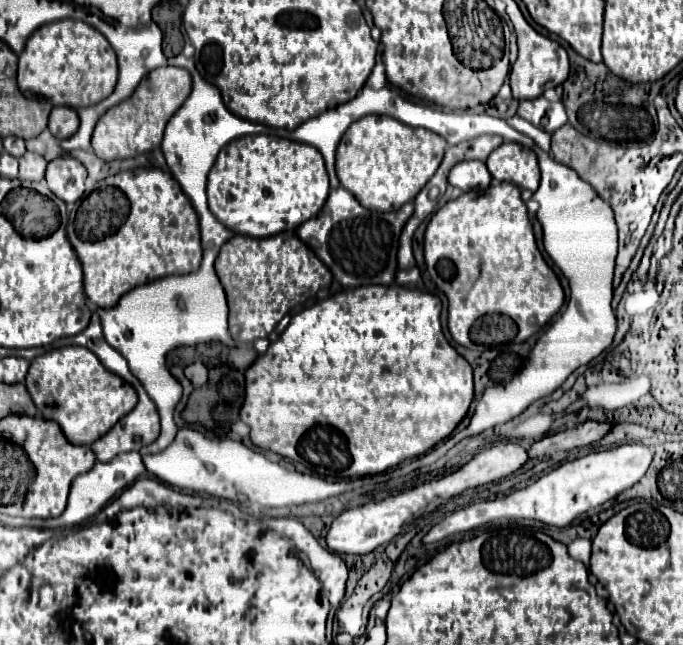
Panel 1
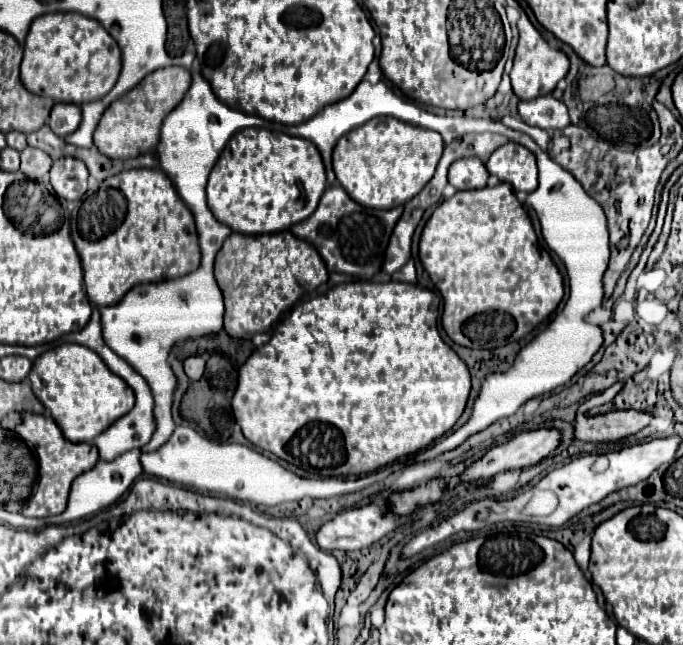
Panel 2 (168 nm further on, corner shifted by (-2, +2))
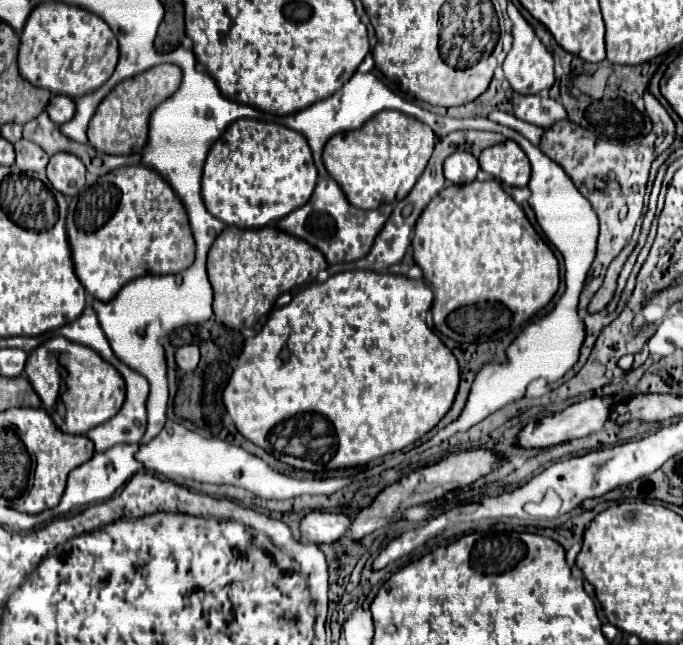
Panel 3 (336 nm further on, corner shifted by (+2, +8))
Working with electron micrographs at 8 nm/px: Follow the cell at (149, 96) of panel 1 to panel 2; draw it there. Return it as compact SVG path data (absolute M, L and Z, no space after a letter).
M182 66L160 68L148 74L138 86L126 92L122 98L114 100L94 132L94 146L108 158L136 158L140 154L152 152L160 140L160 128L164 118L174 110L174 106L184 98L190 88L190 72Z

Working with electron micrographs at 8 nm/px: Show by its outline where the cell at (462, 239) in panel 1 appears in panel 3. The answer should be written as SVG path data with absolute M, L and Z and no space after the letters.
M480 168L474 182L444 188L418 218L412 238L414 260L422 268L424 278L430 280L434 295L434 329L444 336L456 342L490 342L506 338L510 334L514 336L518 334L522 324L526 324L554 298L560 284L558 260L520 208L522 201L528 200L531 194L527 185L506 186Z

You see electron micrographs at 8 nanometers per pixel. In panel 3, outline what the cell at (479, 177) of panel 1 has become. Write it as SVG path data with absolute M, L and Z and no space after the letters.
M456 152L446 158L444 162L444 176L452 184L468 184L476 180L480 166L474 154L468 152Z

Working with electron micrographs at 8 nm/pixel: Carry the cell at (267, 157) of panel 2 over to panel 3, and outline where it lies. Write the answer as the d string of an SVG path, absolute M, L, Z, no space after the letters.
M242 118L226 128L206 158L202 200L206 210L228 226L262 228L304 206L314 192L316 178L312 150L300 132Z

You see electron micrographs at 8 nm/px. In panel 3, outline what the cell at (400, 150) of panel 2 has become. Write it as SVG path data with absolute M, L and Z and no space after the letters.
M380 112L360 130L334 134L324 146L324 166L340 184L348 202L356 208L376 208L400 202L424 172L434 150L434 134L430 126L400 112Z

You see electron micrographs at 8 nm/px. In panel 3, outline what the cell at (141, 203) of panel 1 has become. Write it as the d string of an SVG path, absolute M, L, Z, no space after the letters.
M142 164L110 170L92 186L84 188L78 194L76 206L72 206L68 212L66 234L72 248L72 260L78 280L96 300L102 302L112 300L118 290L132 278L144 274L176 274L186 270L194 262L194 238L182 202L152 168L146 168Z

